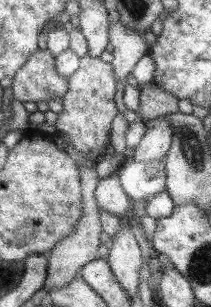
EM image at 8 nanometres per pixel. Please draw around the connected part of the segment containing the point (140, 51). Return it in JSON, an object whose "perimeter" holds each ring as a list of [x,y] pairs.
{"perimeter":[[[111,19],[111,43],[114,45],[114,67],[116,67],[117,80],[128,85],[128,75],[138,61],[148,53],[146,37],[136,34],[124,25],[124,21]]]}

